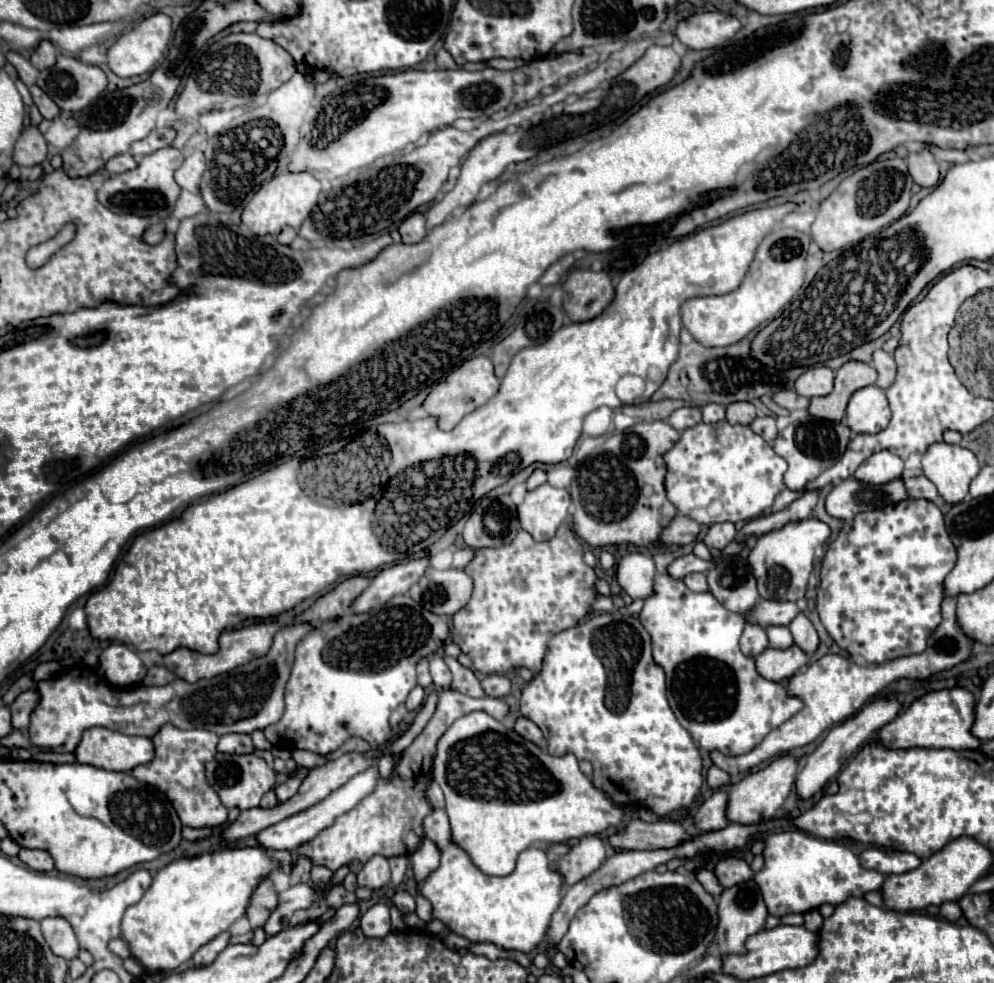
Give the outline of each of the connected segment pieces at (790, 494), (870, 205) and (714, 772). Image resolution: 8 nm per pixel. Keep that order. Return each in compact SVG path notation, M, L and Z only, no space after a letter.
M784 489L778 497L776 497L776 501L774 501L774 505L772 505L772 509L770 509L770 513L776 513L776 511L782 511L786 505L790 505L796 497L800 497L802 495L802 491L790 491L790 489Z
M876 159L874 163L846 177L832 191L832 195L820 203L820 209L812 223L812 239L822 251L836 251L852 243L860 243L868 235L892 225L892 221L900 219L906 213L912 197L910 189L912 177L904 159Z
M712 765L712 767L708 769L708 777L706 777L706 781L708 781L708 785L710 785L712 789L718 789L718 787L722 787L722 785L726 785L726 783L730 781L730 775L728 775L726 771L722 771L720 767Z

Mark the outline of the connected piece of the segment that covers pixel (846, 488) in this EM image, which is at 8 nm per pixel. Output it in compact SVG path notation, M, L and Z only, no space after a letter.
M848 477L842 483L834 485L834 489L828 493L826 511L842 521L852 521L862 511L884 509L904 499L908 499L908 493L900 477L884 485L870 485Z

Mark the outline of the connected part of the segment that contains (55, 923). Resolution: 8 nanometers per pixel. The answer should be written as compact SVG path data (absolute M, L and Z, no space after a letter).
M62 917L42 919L42 933L54 955L60 955L68 961L78 955L78 949L80 949L78 939L74 935L72 925L66 919Z

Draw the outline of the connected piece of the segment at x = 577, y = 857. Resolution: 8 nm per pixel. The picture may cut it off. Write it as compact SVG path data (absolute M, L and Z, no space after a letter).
M586 835L580 839L572 851L558 859L558 869L566 873L566 885L578 883L582 877L594 873L604 861L604 843L596 835Z

